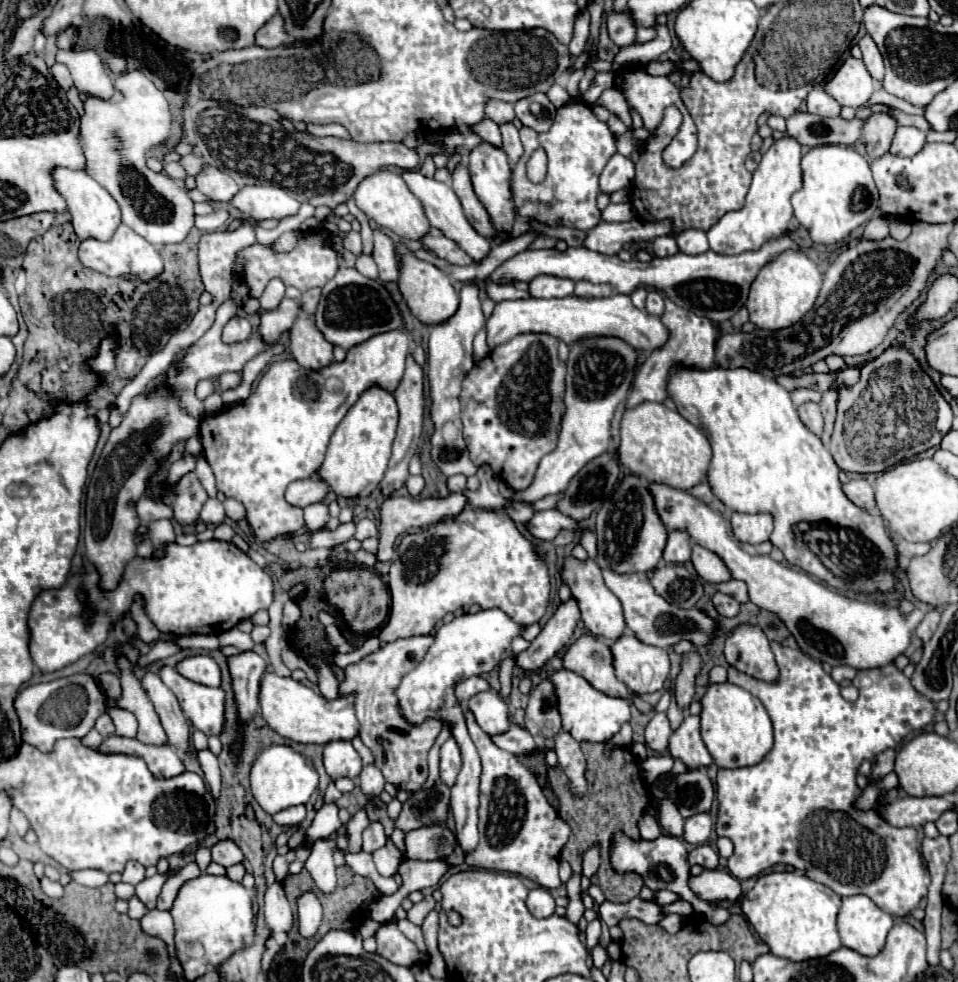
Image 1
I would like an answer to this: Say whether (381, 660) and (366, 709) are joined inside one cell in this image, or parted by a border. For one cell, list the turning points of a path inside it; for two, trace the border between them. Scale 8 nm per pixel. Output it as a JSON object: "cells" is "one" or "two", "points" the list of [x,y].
{"cells":"one","points":[[378,685]]}

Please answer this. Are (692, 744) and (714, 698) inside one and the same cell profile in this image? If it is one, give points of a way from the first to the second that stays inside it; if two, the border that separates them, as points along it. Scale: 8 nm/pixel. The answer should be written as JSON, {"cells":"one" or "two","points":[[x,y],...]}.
{"cells":"two","points":[[700,715],[701,738],[703,739],[703,742],[705,743],[707,750],[709,750],[709,752],[711,753],[714,763]]}

